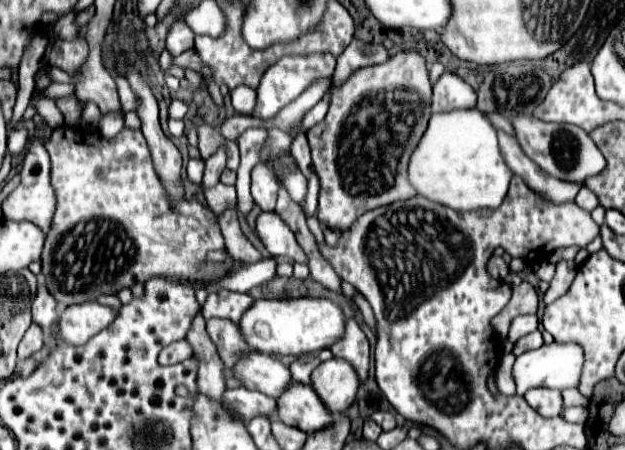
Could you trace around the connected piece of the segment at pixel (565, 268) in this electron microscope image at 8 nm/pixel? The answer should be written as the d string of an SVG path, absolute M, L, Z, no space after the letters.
M558 261L556 263L556 275L550 283L550 289L544 295L546 305L556 301L558 297L562 297L570 289L574 277L576 277L576 263L574 261Z

